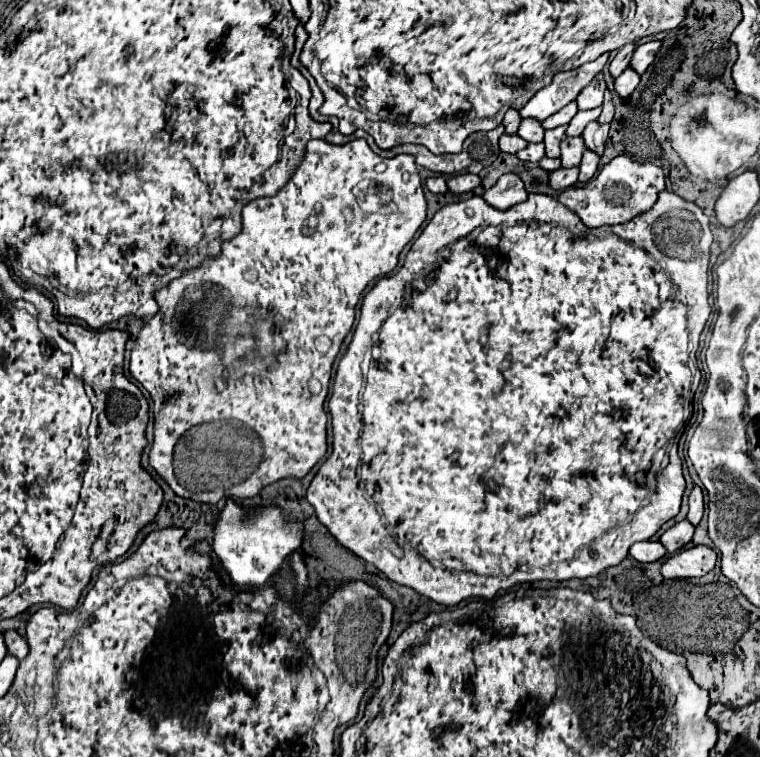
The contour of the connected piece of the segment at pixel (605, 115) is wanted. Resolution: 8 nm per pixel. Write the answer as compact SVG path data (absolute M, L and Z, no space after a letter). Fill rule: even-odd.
M606 90L606 94L604 94L604 104L602 104L602 114L600 114L600 118L598 118L598 124L608 124L608 122L612 122L612 118L614 118L614 104L612 104L610 92Z

